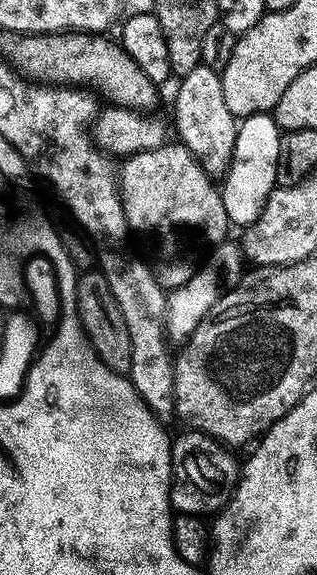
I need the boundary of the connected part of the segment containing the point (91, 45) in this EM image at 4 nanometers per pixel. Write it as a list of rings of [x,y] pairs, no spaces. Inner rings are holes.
[[[67,31],[65,33],[51,33],[49,35],[30,35],[26,41],[26,69],[27,74],[44,73],[54,77],[71,77],[71,82],[95,81],[103,85],[117,104],[124,109],[135,111],[150,111],[158,101],[159,86],[126,54],[121,44],[105,41],[105,36],[91,35],[86,31]]]

